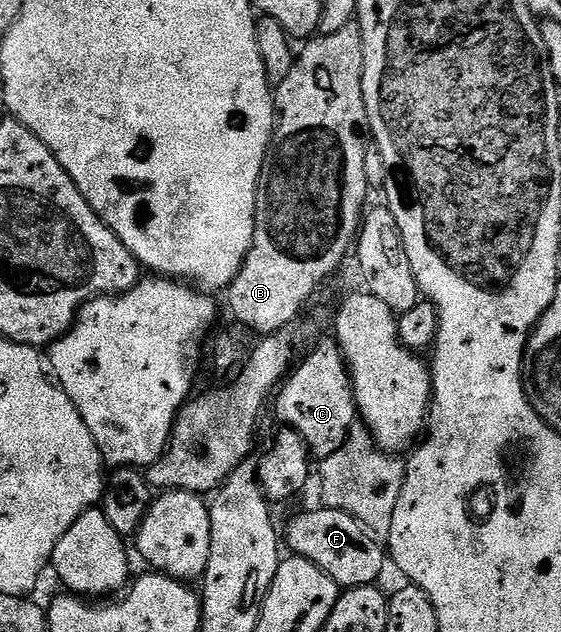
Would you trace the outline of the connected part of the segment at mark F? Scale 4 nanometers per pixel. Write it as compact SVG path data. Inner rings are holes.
M315 508L310 510L309 513L298 514L289 523L288 541L286 537L287 548L289 545L292 548L289 550L295 556L306 559L310 563L314 563L314 567L326 571L326 575L330 575L330 579L334 579L334 583L344 589L357 589L363 585L376 585L379 582L380 572L384 569L384 561L386 565L386 553L381 542L369 535L362 527L362 523L358 523L358 519L354 519L337 509Z

